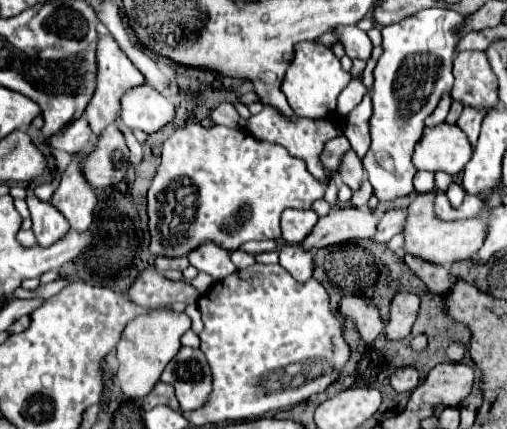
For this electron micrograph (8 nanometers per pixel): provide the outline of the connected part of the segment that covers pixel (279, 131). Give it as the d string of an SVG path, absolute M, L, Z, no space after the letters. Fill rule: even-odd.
M264 106L264 110L256 116L250 116L250 120L246 122L246 130L266 142L274 142L274 144L282 144L284 148L288 148L288 152L296 158L302 158L308 164L308 172L312 172L312 176L316 176L316 180L320 180L320 184L328 184L328 180L334 176L336 170L328 170L322 162L320 162L320 154L324 150L324 144L332 138L332 136L340 136L342 128L336 122L330 120L310 120L310 118L294 118L294 120L286 120L280 112L276 112L270 106Z

